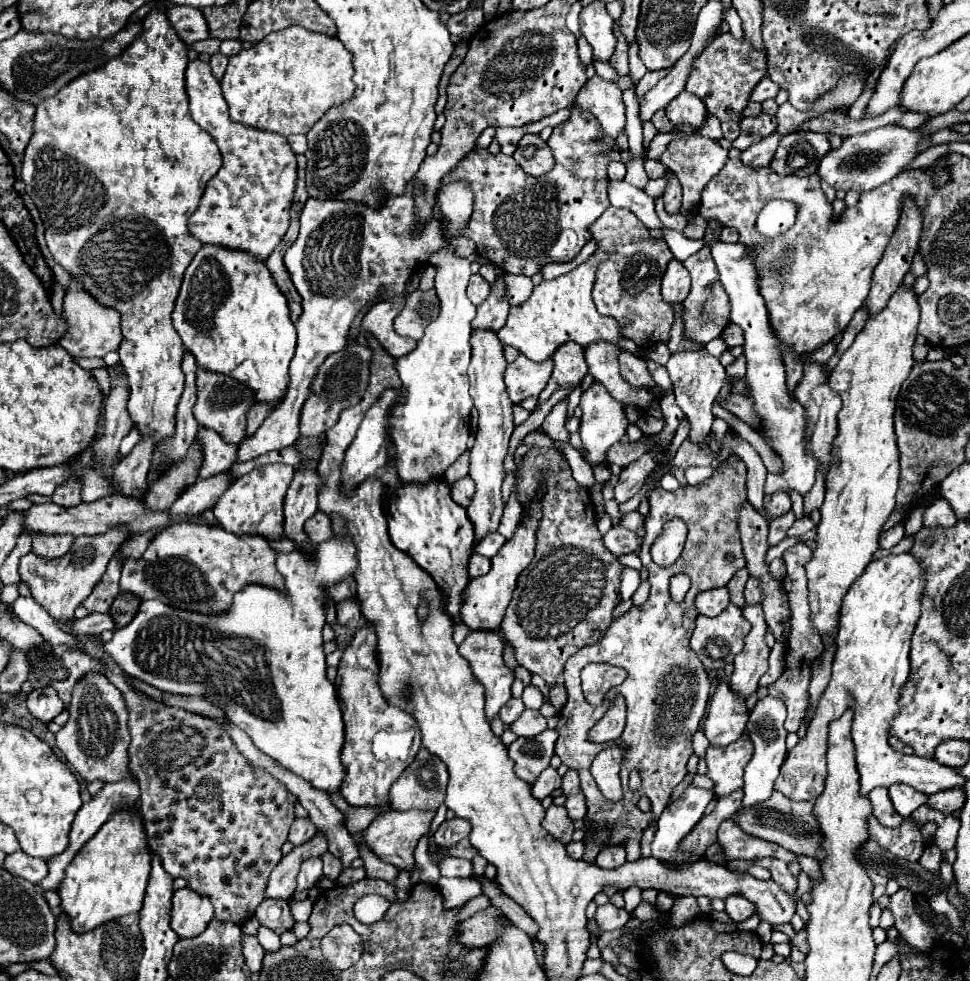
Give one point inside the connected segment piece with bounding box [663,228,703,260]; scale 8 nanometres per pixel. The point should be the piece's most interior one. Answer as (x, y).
(681, 247)

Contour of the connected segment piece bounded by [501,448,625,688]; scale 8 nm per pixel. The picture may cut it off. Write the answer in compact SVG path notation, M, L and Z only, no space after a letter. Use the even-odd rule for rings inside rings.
M531 448L517 466L515 476L517 476L515 490L523 510L529 508L527 504L531 504L533 496L537 496L539 486L545 486L545 494L541 496L543 518L537 528L535 556L517 578L517 588L513 592L513 600L507 606L501 632L503 638L507 638L513 644L517 662L525 666L529 672L539 674L545 680L545 684L553 688L557 676L563 672L565 662L583 646L599 642L607 628L611 626L613 622L611 612L621 602L619 584L625 566L611 554L597 554L597 524L593 522L595 504L591 502L591 496L585 494L585 490L579 490L580 485L573 478L568 463L560 459L559 451L555 448Z

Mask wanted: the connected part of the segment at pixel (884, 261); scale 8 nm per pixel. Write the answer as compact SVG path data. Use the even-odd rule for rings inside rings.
M905 200L903 204L903 216L899 220L899 226L891 238L891 242L887 244L887 250L881 258L881 262L875 266L875 272L873 272L873 282L871 282L871 292L865 300L865 306L867 306L867 312L869 316L875 316L877 312L881 312L887 304L887 300L897 292L897 288L901 286L901 280L903 276L909 272L911 268L911 260L917 252L917 240L919 240L919 234L921 234L921 214L919 214L919 208L915 208L915 204L911 200Z

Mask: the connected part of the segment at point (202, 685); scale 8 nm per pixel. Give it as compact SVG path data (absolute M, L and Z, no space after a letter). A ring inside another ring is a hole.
M329 514L329 518L331 536L317 544L313 552L303 552L299 548L293 552L277 552L277 570L285 578L283 590L247 584L233 596L233 604L223 614L189 612L157 600L147 600L141 602L131 624L115 630L111 642L99 644L125 674L163 692L207 698L211 704L219 706L233 724L241 724L261 752L273 756L277 762L285 764L285 768L305 776L305 780L325 792L337 790L343 780L343 764L339 758L343 718L335 686L325 676L327 664L321 638L325 624L325 594L333 584L353 576L357 570L357 548L345 518L339 514Z

